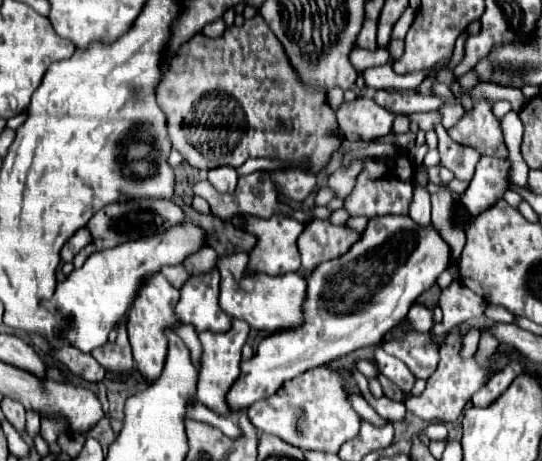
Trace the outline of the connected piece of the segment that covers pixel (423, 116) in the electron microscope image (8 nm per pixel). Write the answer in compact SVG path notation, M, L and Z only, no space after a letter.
M430 111L430 113L412 113L410 119L416 121L420 129L428 131L428 129L432 129L434 125L438 125L438 123L442 121L442 113L440 113L440 111Z

